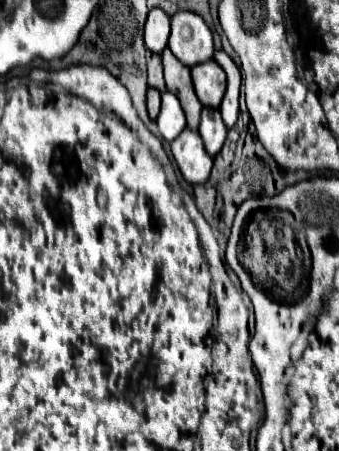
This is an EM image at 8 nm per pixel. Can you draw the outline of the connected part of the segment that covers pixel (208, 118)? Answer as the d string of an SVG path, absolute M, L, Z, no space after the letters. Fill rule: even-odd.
M204 109L202 111L202 119L200 119L200 129L198 133L202 135L204 143L206 143L206 151L210 151L210 155L218 155L220 149L224 147L226 141L226 125L220 117L218 109Z

